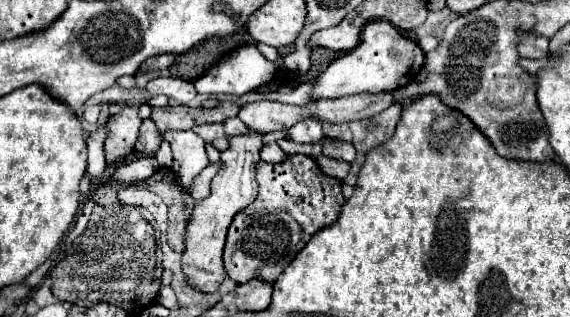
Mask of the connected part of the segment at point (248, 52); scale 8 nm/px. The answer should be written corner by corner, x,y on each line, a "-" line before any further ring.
250,44
250,46
240,46
234,52
230,52
222,62
214,64
206,74
202,74
200,78
194,80
194,86
200,94
246,94
250,90
256,90
262,84
268,84
276,74
276,66
272,62
268,62
260,50

